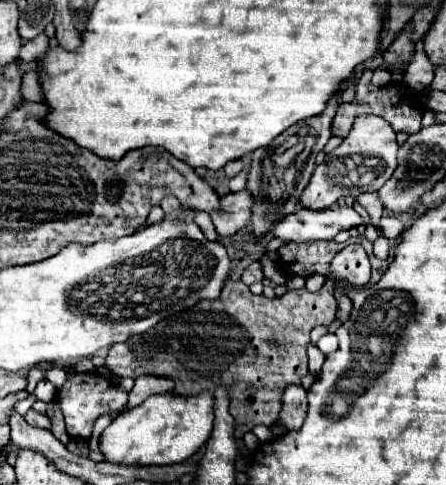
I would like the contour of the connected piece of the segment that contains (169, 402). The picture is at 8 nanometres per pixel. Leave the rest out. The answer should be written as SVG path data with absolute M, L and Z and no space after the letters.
M161 393L157 397L149 397L143 401L143 405L137 405L135 409L119 413L111 425L101 433L99 437L99 449L103 453L103 459L113 465L171 465L171 463L183 463L187 457L191 457L211 435L213 429L213 395L211 393L199 393L195 397L175 397L171 393Z

